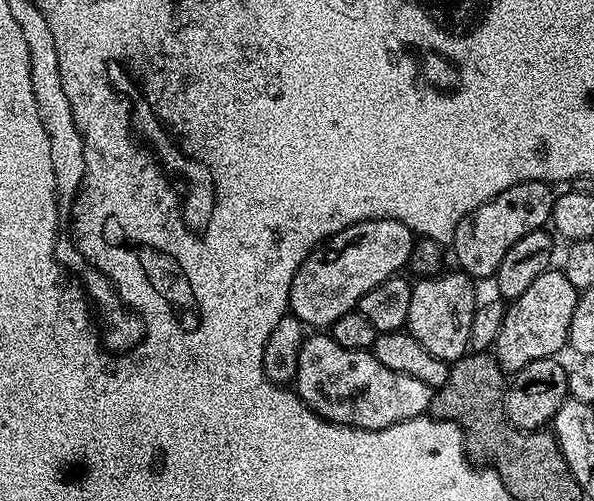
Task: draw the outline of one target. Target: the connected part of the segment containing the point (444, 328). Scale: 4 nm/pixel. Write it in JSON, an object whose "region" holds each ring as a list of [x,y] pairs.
{"region":[[[455,269],[452,275],[440,273],[432,277],[419,277],[411,283],[409,317],[405,328],[433,357],[441,357],[449,365],[468,354],[471,346],[473,313],[477,306],[475,287],[470,275]]]}

